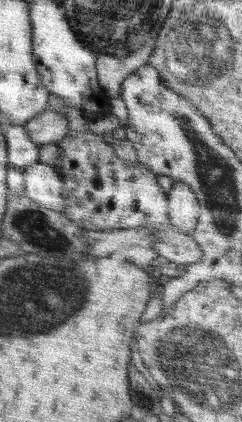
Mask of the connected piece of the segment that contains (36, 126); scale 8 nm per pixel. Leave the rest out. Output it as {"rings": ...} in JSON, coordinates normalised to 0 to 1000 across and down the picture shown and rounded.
{"rings":[[[194,258],[99,294],[116,327],[149,348],[236,344],[281,315],[281,282],[236,263]]]}

